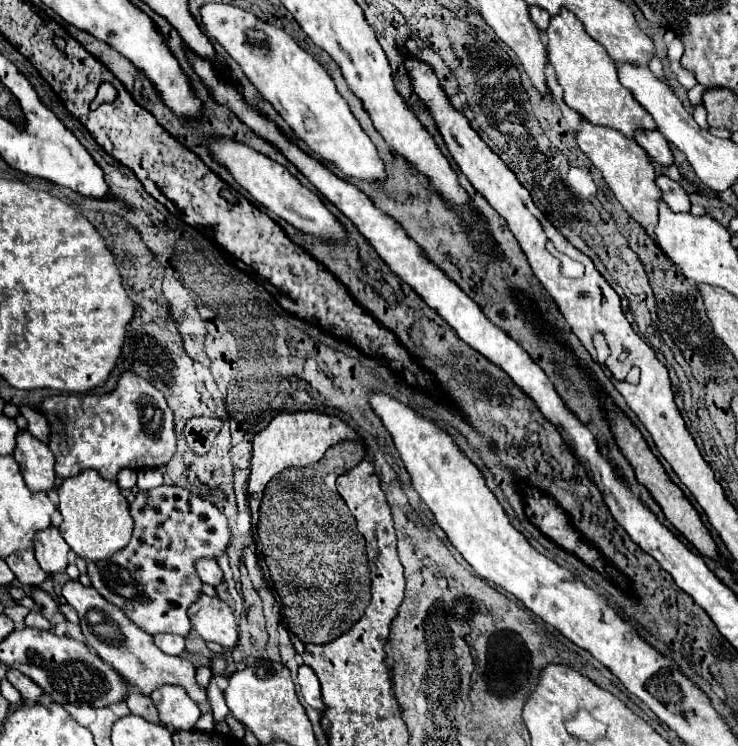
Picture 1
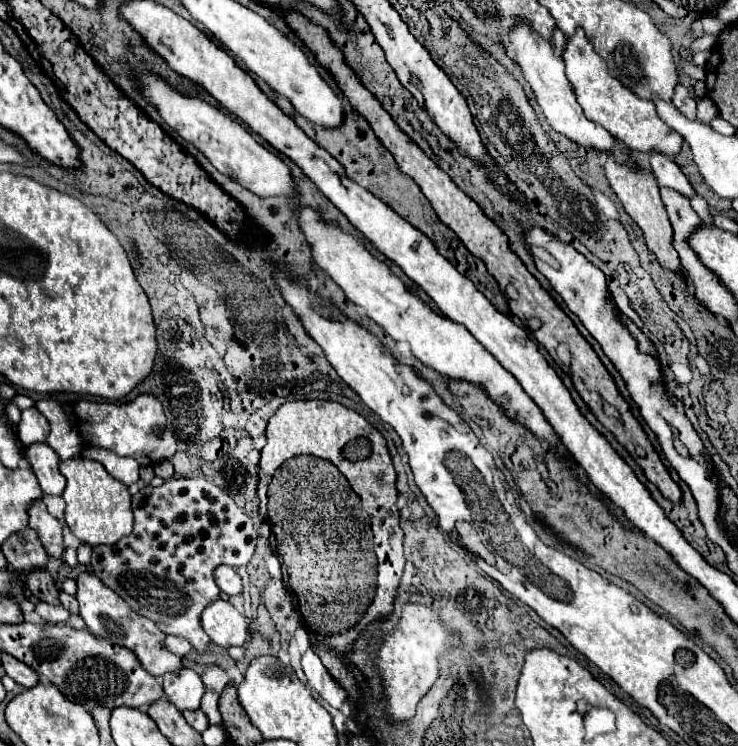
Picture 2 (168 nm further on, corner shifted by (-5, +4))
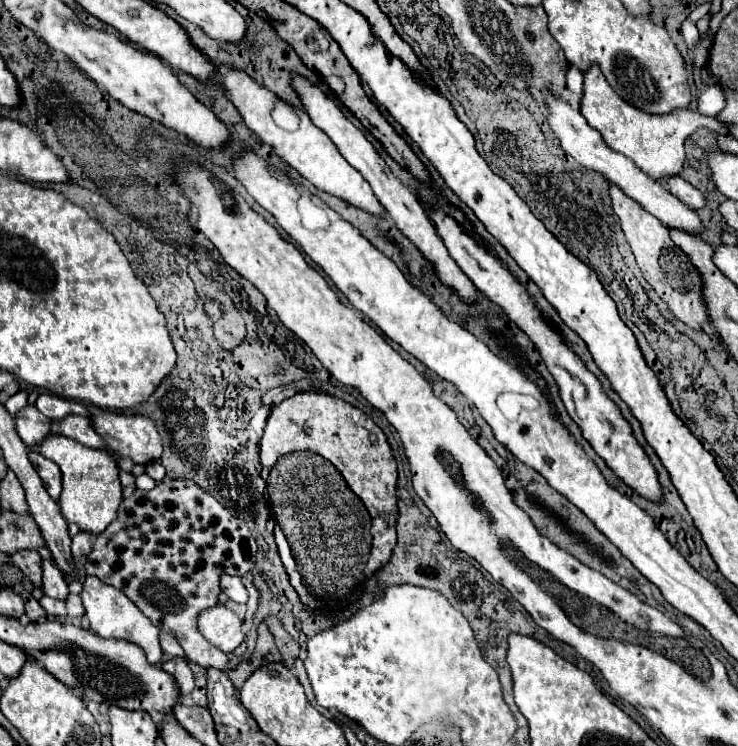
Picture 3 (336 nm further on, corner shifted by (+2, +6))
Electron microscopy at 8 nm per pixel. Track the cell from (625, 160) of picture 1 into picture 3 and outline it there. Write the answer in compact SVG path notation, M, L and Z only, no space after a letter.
M609 184L609 194L613 200L615 214L621 220L621 228L627 236L627 242L637 258L637 266L641 268L647 282L667 302L667 306L679 320L683 320L691 328L709 328L711 320L707 316L707 308L701 298L703 284L699 280L699 272L689 262L689 258L671 242L669 230L657 218L651 218L651 214L647 214L647 210L643 210L637 202L631 202L631 198L627 198L627 194L619 190L619 186Z

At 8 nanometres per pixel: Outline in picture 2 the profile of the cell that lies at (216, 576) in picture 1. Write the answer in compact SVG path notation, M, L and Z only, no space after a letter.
M218 566L214 570L214 578L216 578L216 584L218 588L224 592L224 594L240 594L242 592L242 578L236 574L234 568L230 566Z

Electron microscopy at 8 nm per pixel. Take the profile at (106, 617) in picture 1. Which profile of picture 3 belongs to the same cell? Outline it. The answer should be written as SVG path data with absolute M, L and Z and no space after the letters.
M87 576L83 580L83 590L81 590L81 598L83 598L83 604L85 604L85 616L91 624L91 630L103 638L121 638L121 640L127 640L127 642L133 642L137 644L145 656L147 656L147 662L153 662L157 664L163 656L163 650L159 646L159 628L153 626L149 622L147 616L143 616L137 606L117 588L113 586L107 586L103 584L99 578L95 576Z

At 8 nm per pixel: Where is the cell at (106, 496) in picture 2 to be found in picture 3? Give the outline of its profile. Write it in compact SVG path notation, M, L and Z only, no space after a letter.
M55 436L53 440L43 440L39 446L39 454L53 460L63 472L63 492L59 496L59 508L67 522L79 526L79 530L89 534L101 534L107 524L115 520L117 508L121 504L121 482L117 464L111 462L101 450L93 450L83 446L67 436Z

